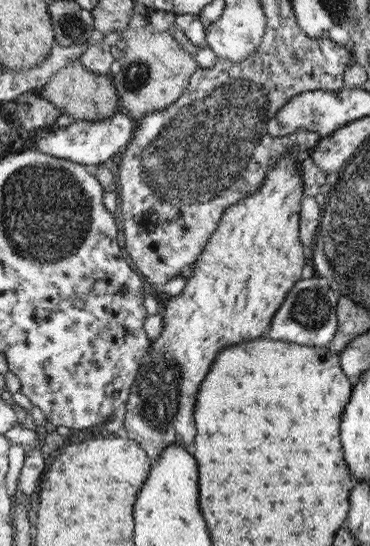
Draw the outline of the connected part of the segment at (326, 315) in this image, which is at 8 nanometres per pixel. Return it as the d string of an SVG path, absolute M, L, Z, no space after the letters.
M318 276L302 279L293 287L286 297L285 303L277 311L270 325L268 338L276 341L287 341L298 345L328 347L336 337L336 294L330 286Z

